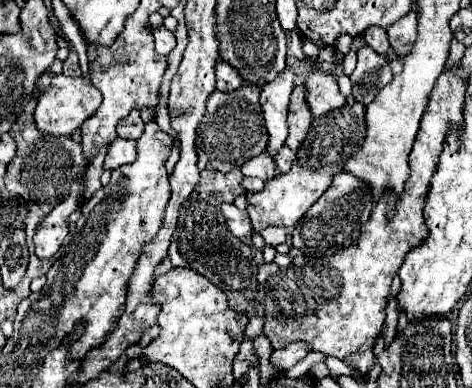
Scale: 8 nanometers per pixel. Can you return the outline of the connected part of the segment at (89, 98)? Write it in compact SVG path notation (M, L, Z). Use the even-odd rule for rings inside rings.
M58 74L50 86L50 90L46 90L40 100L38 106L34 110L34 120L40 132L44 134L52 134L52 136L72 136L74 130L78 130L84 120L88 120L98 106L102 104L102 96L100 90L86 78L70 78L64 74Z

